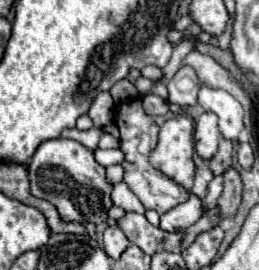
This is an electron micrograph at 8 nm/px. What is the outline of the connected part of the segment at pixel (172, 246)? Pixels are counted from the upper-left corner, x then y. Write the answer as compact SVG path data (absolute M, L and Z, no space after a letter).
M218 206L204 212L202 218L192 224L190 228L182 232L162 232L160 228L152 226L142 214L128 212L122 220L118 220L118 226L126 234L126 238L144 250L144 254L156 254L162 250L168 252L184 252L202 232L208 232L216 228L220 222L218 218Z

